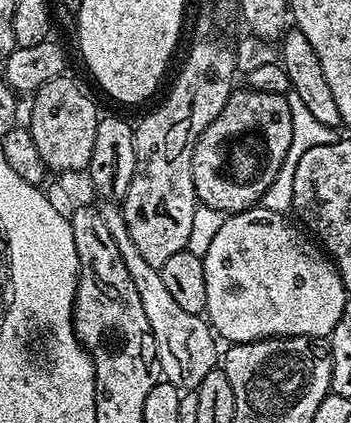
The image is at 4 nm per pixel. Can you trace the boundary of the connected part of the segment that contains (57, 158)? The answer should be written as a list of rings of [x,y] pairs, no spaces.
[[[63,74],[57,76],[56,78],[52,78],[52,82],[44,82],[44,86],[40,86],[37,92],[33,93],[31,100],[34,101],[32,101],[30,104],[30,121],[28,121],[28,127],[30,129],[30,133],[32,134],[32,142],[36,142],[36,150],[40,150],[40,158],[44,158],[47,169],[49,169],[51,173],[78,172],[81,170],[81,168],[82,171],[89,169],[90,159],[92,158],[92,150],[96,146],[96,126],[98,125],[98,121],[100,119],[100,111],[98,112],[97,106],[94,105],[93,98],[90,97],[89,94],[77,84],[76,81],[69,80],[68,77],[69,75]]]

